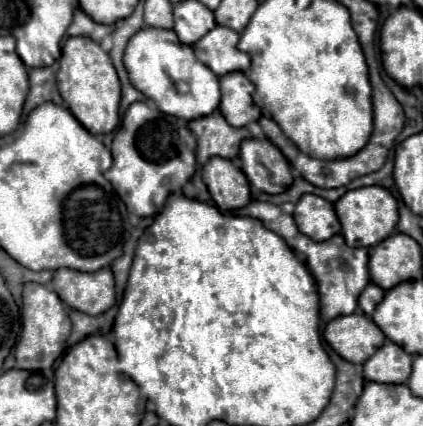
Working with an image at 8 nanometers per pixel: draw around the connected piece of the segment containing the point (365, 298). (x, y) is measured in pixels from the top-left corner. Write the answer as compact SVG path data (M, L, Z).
M369 284L369 286L361 292L361 296L359 296L359 310L361 310L363 314L371 316L373 310L375 310L375 306L383 300L383 296L385 296L385 290L383 290L383 288L379 288L377 284Z

